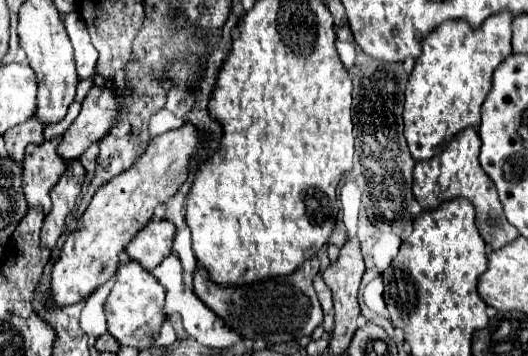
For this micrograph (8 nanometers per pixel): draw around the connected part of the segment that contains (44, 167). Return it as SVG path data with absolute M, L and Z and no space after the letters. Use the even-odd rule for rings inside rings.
M59 138L43 142L41 146L29 146L23 162L23 194L27 208L41 208L47 216L51 210L49 192L67 170L67 162L57 154Z

